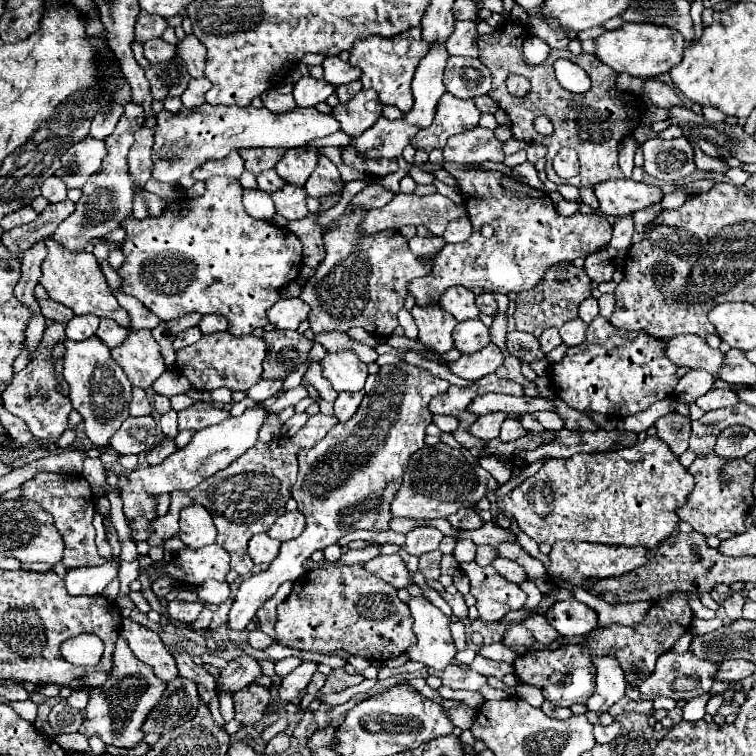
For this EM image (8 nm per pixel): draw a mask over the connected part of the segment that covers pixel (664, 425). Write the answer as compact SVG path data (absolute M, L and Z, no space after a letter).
M667 413L655 421L655 427L657 427L657 437L663 439L677 457L687 451L691 437L689 417L679 413Z

